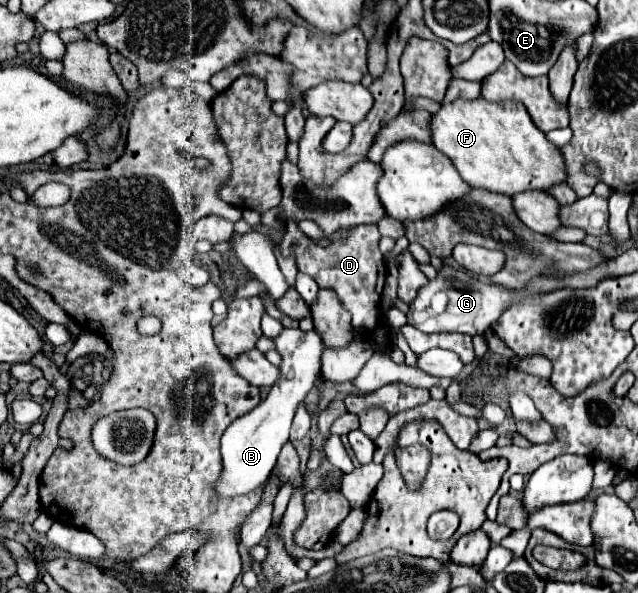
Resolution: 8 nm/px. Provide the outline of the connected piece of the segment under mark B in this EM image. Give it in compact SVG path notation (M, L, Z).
M284 329L274 343L276 351L282 355L278 383L264 401L260 401L250 413L238 417L222 435L222 473L216 487L218 499L240 497L266 483L282 445L288 441L294 411L314 387L316 375L322 367L320 355L324 351L324 343L316 331L306 333L302 329Z

